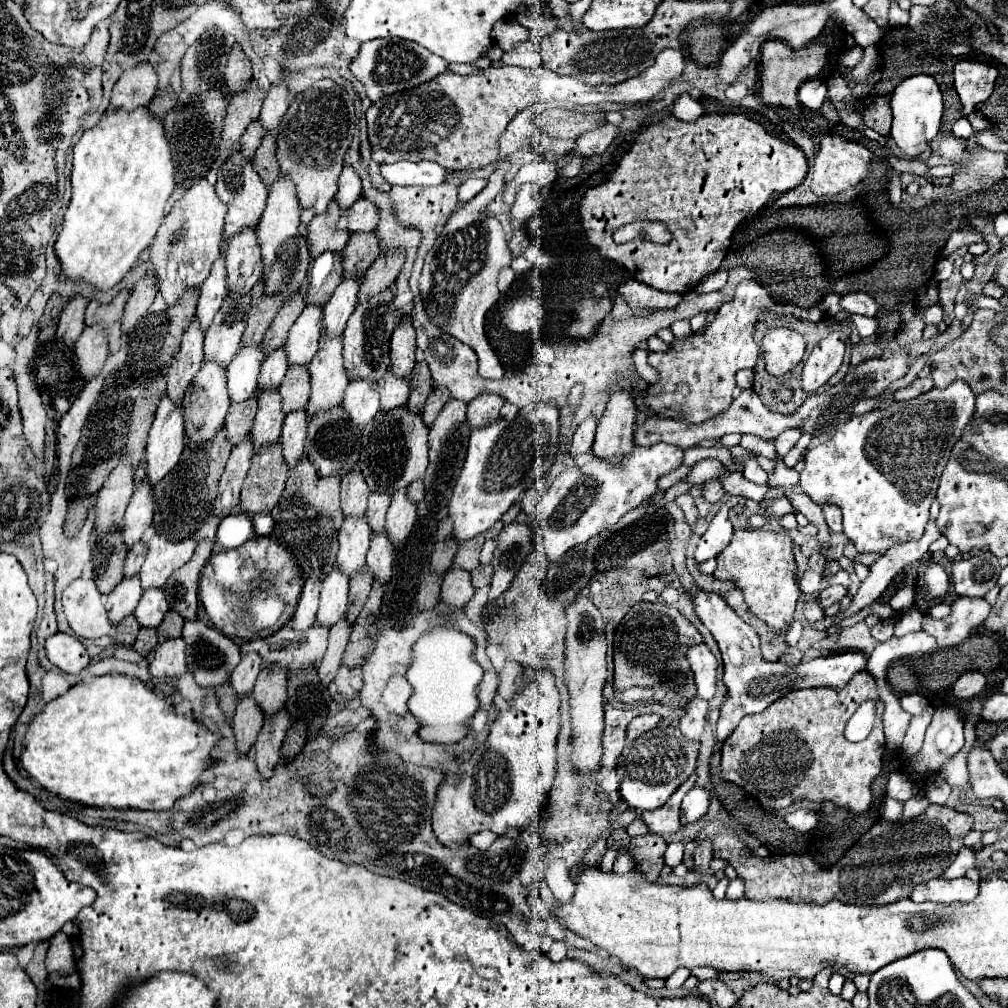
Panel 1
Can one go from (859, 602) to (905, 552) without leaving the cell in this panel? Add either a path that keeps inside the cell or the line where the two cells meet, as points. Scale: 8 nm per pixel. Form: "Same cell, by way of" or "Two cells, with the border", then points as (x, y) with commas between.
Same cell, by way of (881, 574)

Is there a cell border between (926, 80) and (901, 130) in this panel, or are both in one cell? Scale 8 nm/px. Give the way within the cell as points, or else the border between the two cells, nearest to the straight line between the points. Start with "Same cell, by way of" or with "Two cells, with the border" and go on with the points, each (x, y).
Same cell, by way of (906, 97)

